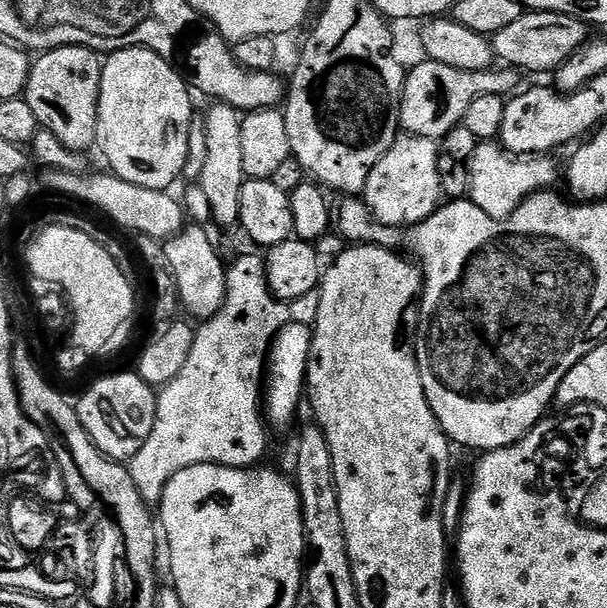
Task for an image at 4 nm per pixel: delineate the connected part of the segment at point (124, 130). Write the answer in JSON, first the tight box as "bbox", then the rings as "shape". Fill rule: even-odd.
{"bbox":[96,49,194,190],"shape":[[[117,49],[115,53],[107,54],[103,66],[96,145],[101,155],[108,160],[107,168],[115,176],[138,187],[171,190],[171,185],[176,180],[181,180],[190,147],[190,127],[194,110],[193,94],[188,82],[173,65],[162,59],[162,55],[149,49]]]}

